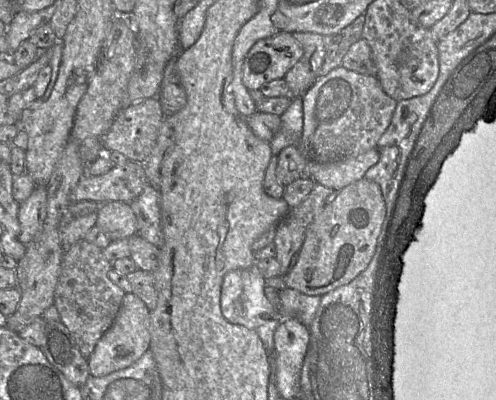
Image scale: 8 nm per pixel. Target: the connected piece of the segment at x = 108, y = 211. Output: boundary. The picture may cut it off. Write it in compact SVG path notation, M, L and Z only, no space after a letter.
M112 201L98 209L97 226L110 241L127 239L137 233L136 216L129 203Z

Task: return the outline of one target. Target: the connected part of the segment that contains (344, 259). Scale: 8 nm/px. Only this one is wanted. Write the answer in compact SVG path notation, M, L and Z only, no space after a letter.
M365 177L340 189L336 198L327 204L307 229L306 238L298 253L298 260L284 276L288 288L308 296L323 296L346 285L363 272L372 259L381 226L385 219L385 201L379 185Z

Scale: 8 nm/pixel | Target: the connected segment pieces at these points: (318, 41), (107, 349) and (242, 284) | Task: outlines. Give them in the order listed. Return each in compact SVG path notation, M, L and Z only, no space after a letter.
M293 32L294 38L303 48L302 58L286 73L289 94L302 97L315 83L324 58L324 36L314 32Z
M135 294L124 295L112 326L100 338L88 358L90 375L95 377L108 375L131 366L143 356L150 344L149 312L147 306Z
M256 264L249 269L228 272L221 288L221 312L223 317L232 324L244 326L257 333L269 355L274 353L274 333L280 324L279 313L268 301L264 294L265 279L259 272Z

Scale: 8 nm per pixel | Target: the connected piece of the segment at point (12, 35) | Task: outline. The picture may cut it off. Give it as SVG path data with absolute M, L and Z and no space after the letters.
M56 2L36 12L17 10L6 31L10 52L15 51L23 41L27 40L37 27L48 23L55 10Z

